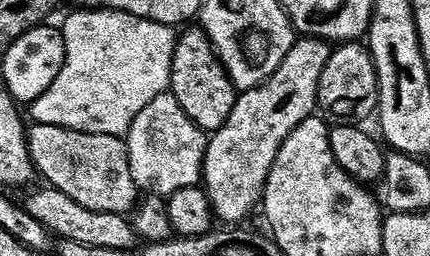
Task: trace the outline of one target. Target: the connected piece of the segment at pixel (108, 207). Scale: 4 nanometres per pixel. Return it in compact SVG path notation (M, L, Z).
M31 122L26 132L26 144L34 170L39 176L43 175L49 186L60 189L60 193L68 193L72 201L80 201L88 209L100 209L104 213L133 212L140 192L132 181L132 173L128 169L128 153L125 138L104 133L84 133L76 129L68 129L60 125Z

